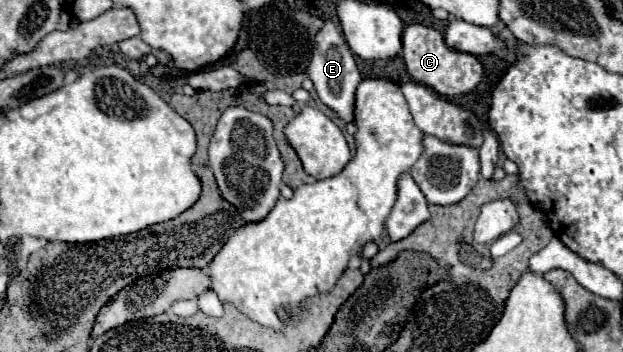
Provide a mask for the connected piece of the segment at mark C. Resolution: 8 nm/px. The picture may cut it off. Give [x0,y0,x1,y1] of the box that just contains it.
[402,23,482,97]

